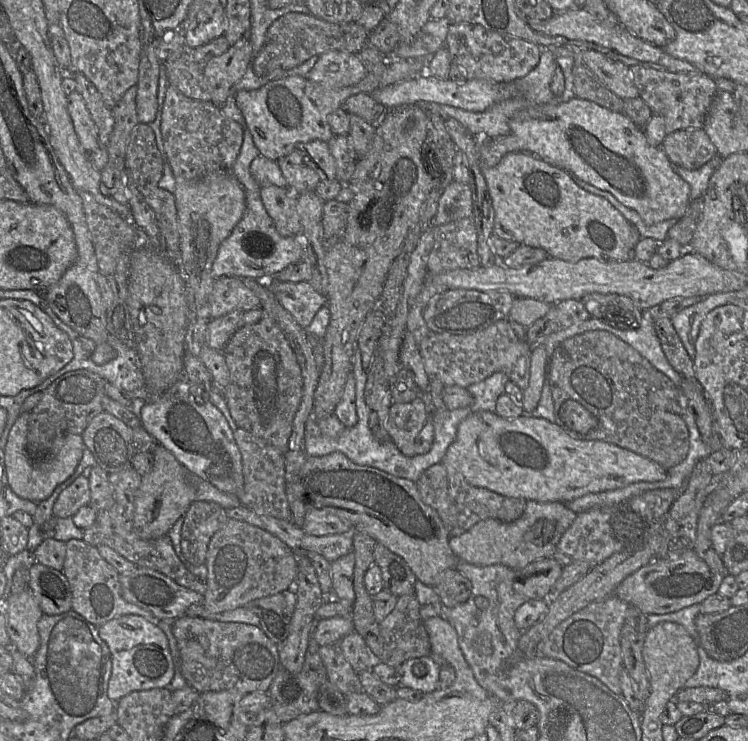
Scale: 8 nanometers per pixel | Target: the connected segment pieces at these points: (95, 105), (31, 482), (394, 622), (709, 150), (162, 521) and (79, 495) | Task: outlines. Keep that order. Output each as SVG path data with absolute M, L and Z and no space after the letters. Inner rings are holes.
M82 73L74 75L75 91L84 99L87 109L98 129L99 143L108 147L114 129L112 110L103 102L102 96L93 83Z
M20 412L9 431L3 449L8 484L19 497L36 503L51 496L55 488L66 481L76 470L86 448L81 435L63 434L56 437L50 450L40 459L34 459L26 447L30 413Z
M415 593L399 596L392 612L382 620L380 632L383 637L383 652L379 661L393 667L399 667L403 662L411 658L429 656L431 643L429 634L420 616L420 607Z
M703 129L666 134L661 148L673 165L687 170L699 169L716 155L716 148Z
M157 443L153 449L154 463L151 470L142 476L134 501L133 527L142 539L156 539L168 535L170 528L181 517L184 517L189 506L195 501L195 488L187 480L186 468L163 445Z
M90 468L79 475L61 491L53 505L54 517L72 517L81 507L90 503L90 487L87 479Z

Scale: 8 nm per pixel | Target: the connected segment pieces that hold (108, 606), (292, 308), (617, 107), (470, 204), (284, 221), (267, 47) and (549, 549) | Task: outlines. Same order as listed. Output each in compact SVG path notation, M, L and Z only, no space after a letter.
M70 539L65 544L66 556L61 572L66 576L70 584L72 592L71 608L73 611L95 626L100 626L113 618L128 614L155 620L149 611L124 599L119 573L100 555L95 546L82 539Z
M268 280L269 289L303 328L308 327L319 309L327 304L326 296L317 291L311 282Z
M578 56L573 60L572 72L576 97L592 101L612 112L623 112L623 100L605 87Z
M452 181L438 201L434 225L448 224L459 219L472 217L475 210L474 193L470 185Z
M264 185L261 200L277 232L284 237L301 233L300 217L296 211L296 191L288 187Z
M289 13L275 20L268 28L265 39L254 58L254 72L257 76L273 70L295 68L313 56L328 51L343 51L358 55L367 43L368 32L358 23L330 23L311 14Z
M527 500L523 514L513 522L488 518L479 521L459 536L451 537L449 545L464 562L477 566L505 565L515 571L522 570L538 559L552 557L564 532L577 514L562 502Z

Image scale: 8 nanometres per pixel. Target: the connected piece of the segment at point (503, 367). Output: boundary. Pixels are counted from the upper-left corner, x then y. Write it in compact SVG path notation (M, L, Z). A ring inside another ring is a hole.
M509 318L471 335L432 332L422 340L419 347L429 380L438 379L445 386L468 388L496 372L505 373L523 392L529 386L532 347L525 339L517 337Z

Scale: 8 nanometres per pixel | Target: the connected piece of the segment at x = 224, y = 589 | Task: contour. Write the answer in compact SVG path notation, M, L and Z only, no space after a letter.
M232 518L211 538L204 565L206 591L203 600L210 614L243 607L252 600L290 589L295 585L299 571L295 551L278 537Z

